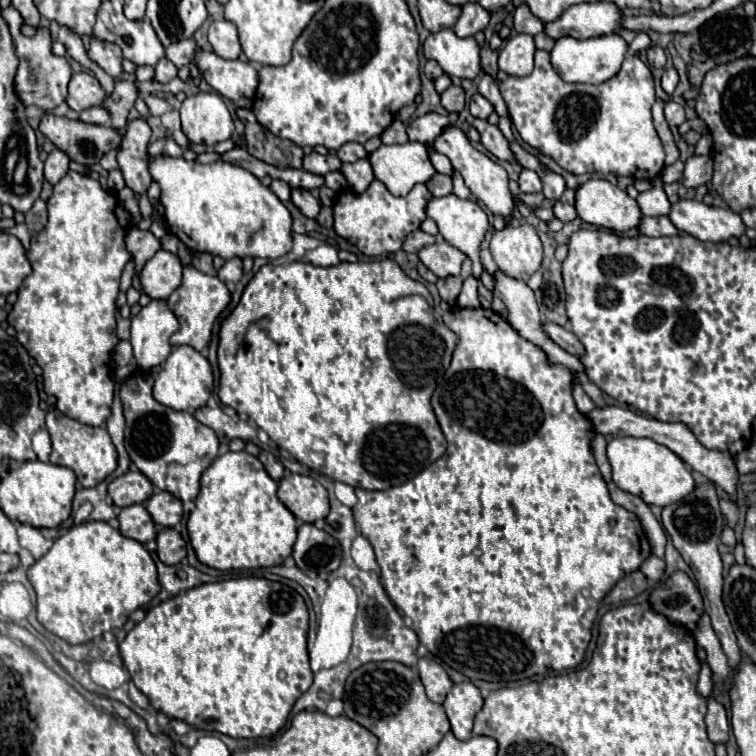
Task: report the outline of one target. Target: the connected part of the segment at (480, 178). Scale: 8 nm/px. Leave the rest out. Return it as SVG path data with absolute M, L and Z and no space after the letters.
M448 126L448 130L444 130L444 134L440 134L440 138L436 138L434 150L438 150L440 154L450 158L452 166L462 174L466 186L470 188L470 192L476 196L476 200L482 206L486 206L492 214L500 214L506 220L506 224L512 222L514 200L512 200L512 194L508 190L508 174L500 164L496 164L494 160L490 160L488 156L484 156L482 152L472 148L466 134L456 126Z

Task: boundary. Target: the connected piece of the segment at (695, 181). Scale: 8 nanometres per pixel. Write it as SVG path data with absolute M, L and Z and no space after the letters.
M692 156L684 168L684 186L696 188L712 180L712 158L710 156Z

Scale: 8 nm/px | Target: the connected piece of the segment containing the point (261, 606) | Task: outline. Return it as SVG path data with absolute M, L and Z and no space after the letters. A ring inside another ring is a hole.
M230 578L230 580L220 580L214 584L200 584L192 590L186 590L184 594L178 594L174 598L168 598L160 602L158 606L150 608L146 618L138 622L126 638L120 642L120 656L130 672L132 682L140 692L144 692L156 712L162 712L170 718L184 720L190 726L198 730L208 730L208 732L220 732L232 738L258 738L271 737L286 724L288 714L294 706L294 702L310 688L312 684L312 670L308 664L308 648L306 648L306 634L308 634L308 610L304 598L290 586L280 584L280 582L270 582L266 578Z

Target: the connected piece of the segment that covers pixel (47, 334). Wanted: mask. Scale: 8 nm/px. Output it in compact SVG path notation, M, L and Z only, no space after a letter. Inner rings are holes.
M68 170L68 174L54 186L54 194L48 200L46 228L32 236L32 248L28 252L32 274L22 282L14 310L8 314L8 324L16 328L18 342L44 370L46 394L58 398L56 406L62 414L68 414L68 418L90 426L104 424L104 418L108 418L108 406L112 406L114 398L114 382L110 380L110 354L118 344L116 296L120 288L120 276L126 262L132 258L124 242L130 222L130 212L112 192L104 190L98 180Z

